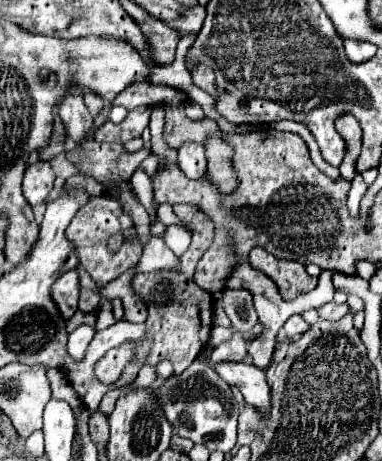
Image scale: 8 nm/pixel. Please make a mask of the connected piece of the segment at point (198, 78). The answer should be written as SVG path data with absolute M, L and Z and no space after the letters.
M194 68L192 80L196 86L200 86L202 90L206 90L208 94L214 96L214 74L210 72L210 68Z

